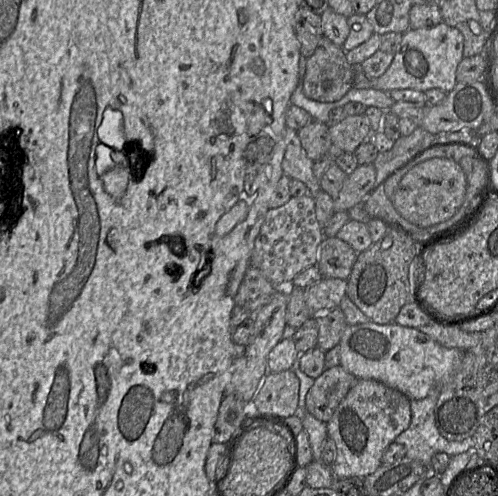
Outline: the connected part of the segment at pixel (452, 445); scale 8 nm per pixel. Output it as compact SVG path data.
M436 387L425 398L411 400L410 426L394 441L405 447L407 457L419 461L426 468L431 468L432 457L438 452L455 456L474 448L472 437L449 441L439 433L434 416L439 394L440 387Z

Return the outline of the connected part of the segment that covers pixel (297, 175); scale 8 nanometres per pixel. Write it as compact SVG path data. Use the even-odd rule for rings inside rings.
M286 127L286 150L282 161L284 175L303 182L314 197L321 190L320 181L313 173L313 162L303 149L296 130Z

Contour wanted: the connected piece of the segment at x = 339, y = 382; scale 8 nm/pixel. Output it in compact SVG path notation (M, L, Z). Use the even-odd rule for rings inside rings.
M341 365L326 369L315 379L306 395L306 411L318 420L327 423L349 390L356 377Z

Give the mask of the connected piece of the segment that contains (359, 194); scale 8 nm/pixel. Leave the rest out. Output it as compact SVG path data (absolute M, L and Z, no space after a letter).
M373 163L359 165L347 176L337 198L334 199L334 211L348 211L362 202L375 188L375 182L376 169Z

